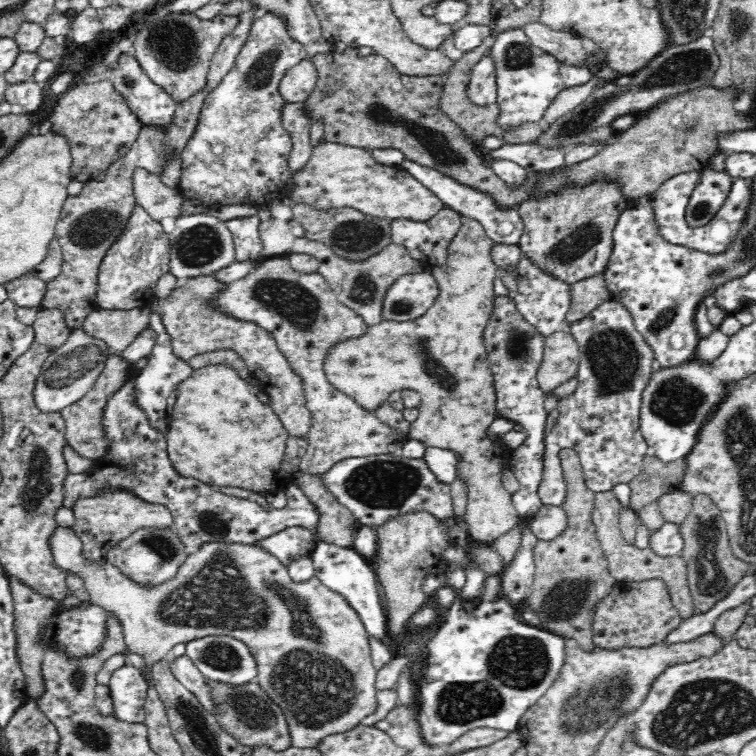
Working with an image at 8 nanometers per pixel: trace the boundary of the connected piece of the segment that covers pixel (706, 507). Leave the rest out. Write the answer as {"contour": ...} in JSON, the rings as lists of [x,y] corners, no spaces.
{"contour":[[[698,493],[693,497],[690,512],[681,522],[680,530],[684,537],[681,555],[686,559],[687,583],[693,598],[693,606],[703,613],[713,607],[717,600],[723,600],[730,588],[742,578],[747,565],[731,553],[727,526],[721,510],[710,495]]]}

